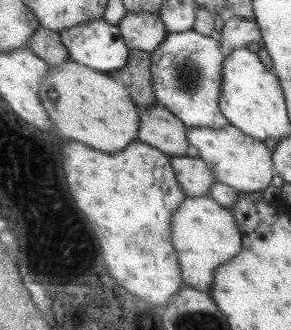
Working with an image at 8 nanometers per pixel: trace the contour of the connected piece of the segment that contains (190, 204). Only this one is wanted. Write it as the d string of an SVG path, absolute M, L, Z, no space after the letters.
M210 195L196 198L187 196L178 207L173 215L171 231L183 283L199 291L209 292L214 284L215 270L243 249L242 231L239 231L231 212Z

